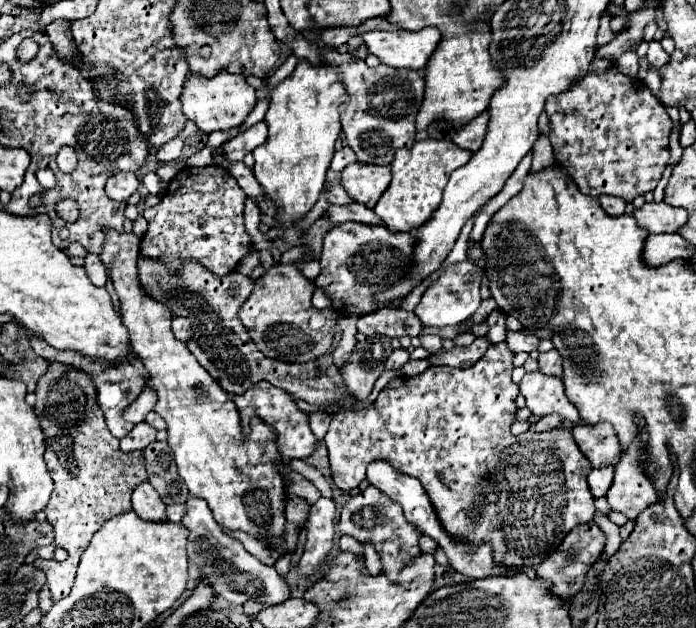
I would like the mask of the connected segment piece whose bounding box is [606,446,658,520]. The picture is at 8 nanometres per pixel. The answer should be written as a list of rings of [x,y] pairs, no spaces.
[[[630,446],[630,452],[620,458],[614,468],[614,482],[606,494],[612,510],[622,512],[632,520],[658,500],[652,482],[644,476],[638,464],[638,450],[640,446]]]

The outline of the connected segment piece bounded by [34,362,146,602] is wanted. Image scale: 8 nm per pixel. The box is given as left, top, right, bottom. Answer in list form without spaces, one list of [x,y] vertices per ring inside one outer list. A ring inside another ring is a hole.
[[[54,362],[38,380],[34,392],[34,414],[38,416],[40,428],[46,436],[44,458],[54,480],[52,498],[46,506],[46,518],[54,528],[54,544],[68,550],[68,560],[64,562],[41,558],[34,562],[34,566],[46,574],[54,602],[70,594],[80,554],[90,544],[94,532],[98,532],[98,528],[112,516],[132,510],[130,494],[138,482],[146,480],[140,452],[122,452],[118,448],[118,438],[106,428],[90,376],[74,382],[70,380],[70,374],[74,376],[74,372],[78,372],[78,368]],[[42,384],[50,388],[46,394],[42,394]]]

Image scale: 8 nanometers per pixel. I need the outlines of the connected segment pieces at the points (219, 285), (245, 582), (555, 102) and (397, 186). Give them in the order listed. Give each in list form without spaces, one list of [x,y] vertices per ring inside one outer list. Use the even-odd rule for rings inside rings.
[[[138,258],[138,278],[142,284],[142,290],[154,298],[156,302],[168,306],[168,310],[174,316],[186,316],[192,320],[192,340],[206,352],[210,362],[220,372],[218,384],[232,396],[246,392],[250,386],[254,386],[260,380],[266,380],[286,392],[290,392],[294,398],[312,402],[312,404],[324,404],[324,402],[336,402],[336,400],[350,400],[346,390],[342,386],[336,386],[332,380],[328,380],[316,362],[280,362],[274,358],[266,358],[258,352],[254,342],[250,342],[250,336],[242,322],[238,322],[238,310],[242,302],[248,298],[254,280],[250,276],[230,272],[224,276],[212,274],[208,268],[202,268],[198,260],[184,260],[178,274],[170,272],[170,266],[156,260],[156,258]]]
[[[188,498],[182,524],[190,530],[188,558],[198,566],[204,582],[210,584],[220,598],[224,598],[230,604],[238,604],[238,602],[246,602],[248,596],[252,596],[254,600],[260,600],[266,606],[280,604],[290,598],[290,590],[284,578],[280,578],[274,568],[256,560],[252,554],[244,550],[244,546],[236,538],[224,534],[222,526],[214,520],[206,500]]]
[[[594,58],[590,70],[578,82],[572,82],[566,92],[550,96],[546,100],[554,158],[562,164],[562,168],[576,182],[582,194],[610,194],[632,202],[636,196],[652,192],[656,188],[656,182],[660,180],[660,174],[664,172],[670,158],[668,136],[672,130],[672,120],[662,108],[662,102],[652,96],[642,80],[624,76],[622,72],[618,72],[616,64],[606,58]]]
[[[422,140],[414,142],[412,148],[398,148],[394,154],[394,160],[390,164],[392,168],[392,182],[374,206],[374,212],[382,218],[388,230],[392,232],[410,232],[414,228],[420,228],[440,206],[442,190],[450,178],[450,174],[464,166],[472,158],[470,150],[458,148],[450,140]]]

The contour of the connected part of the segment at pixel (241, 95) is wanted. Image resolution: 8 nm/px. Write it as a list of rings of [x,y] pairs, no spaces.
[[[220,72],[214,78],[204,78],[192,74],[184,82],[182,92],[182,110],[202,132],[210,134],[214,130],[230,130],[240,126],[256,104],[256,90],[246,82],[244,76]]]

